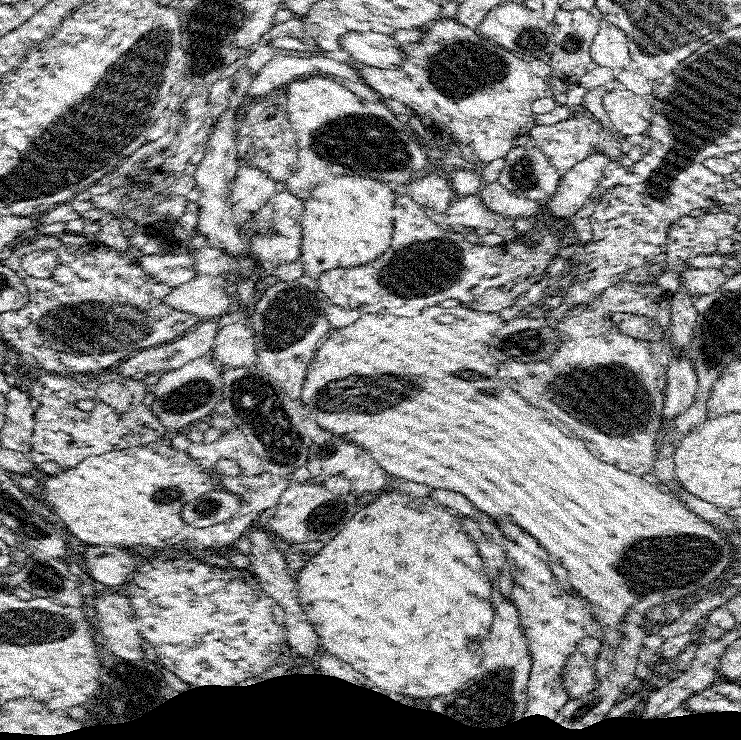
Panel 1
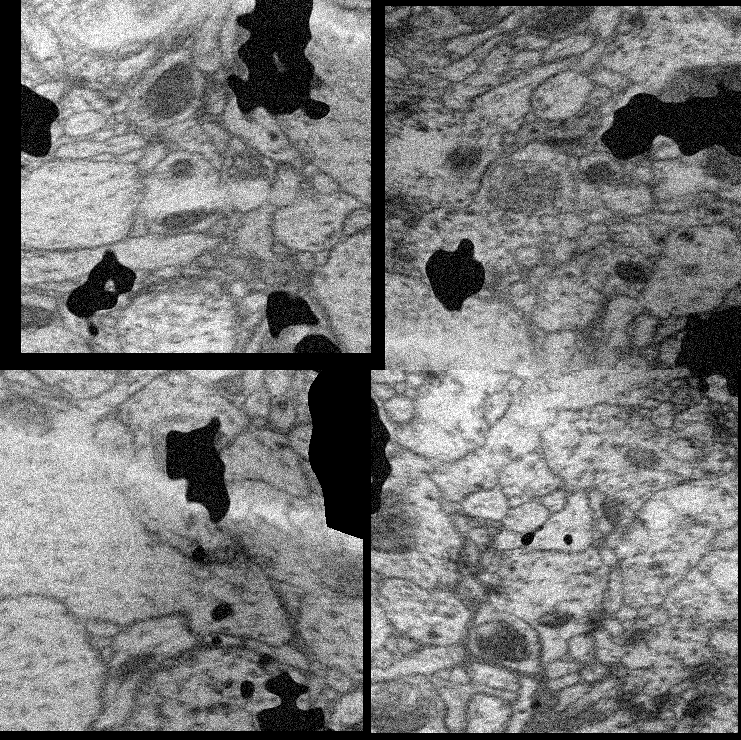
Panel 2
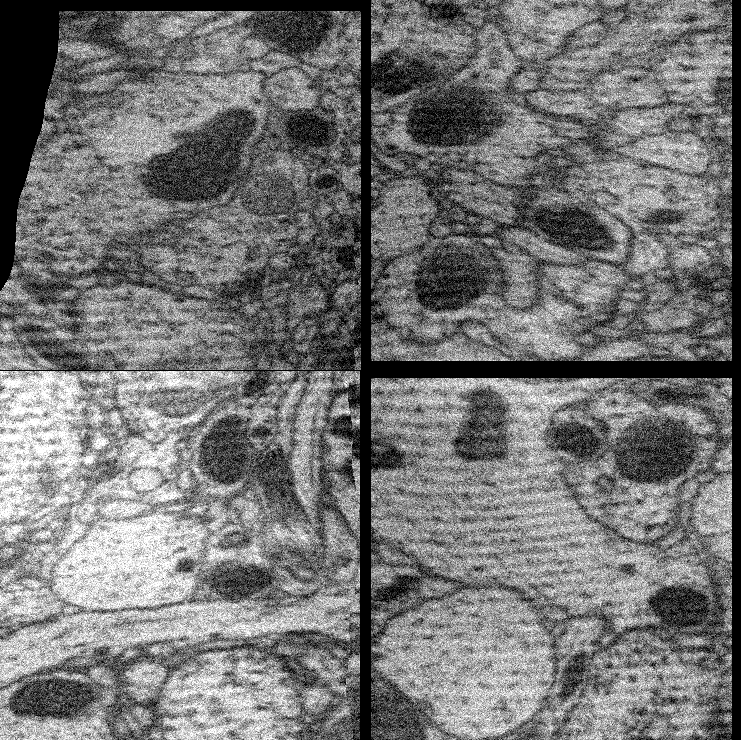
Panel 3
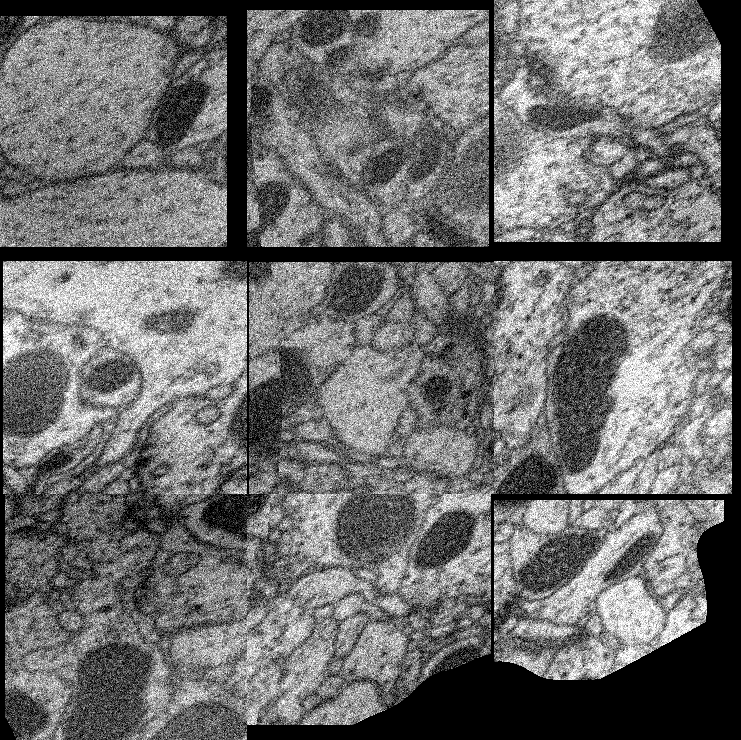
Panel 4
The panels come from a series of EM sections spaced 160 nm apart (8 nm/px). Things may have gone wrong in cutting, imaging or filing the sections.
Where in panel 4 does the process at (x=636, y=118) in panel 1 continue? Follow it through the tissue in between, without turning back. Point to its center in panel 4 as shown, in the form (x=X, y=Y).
(x=201, y=647)

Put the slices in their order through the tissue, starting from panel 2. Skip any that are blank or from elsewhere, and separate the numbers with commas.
2, 3, 4, 1

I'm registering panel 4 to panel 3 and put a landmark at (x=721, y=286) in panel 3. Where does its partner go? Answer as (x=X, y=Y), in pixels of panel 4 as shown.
(x=82, y=554)

